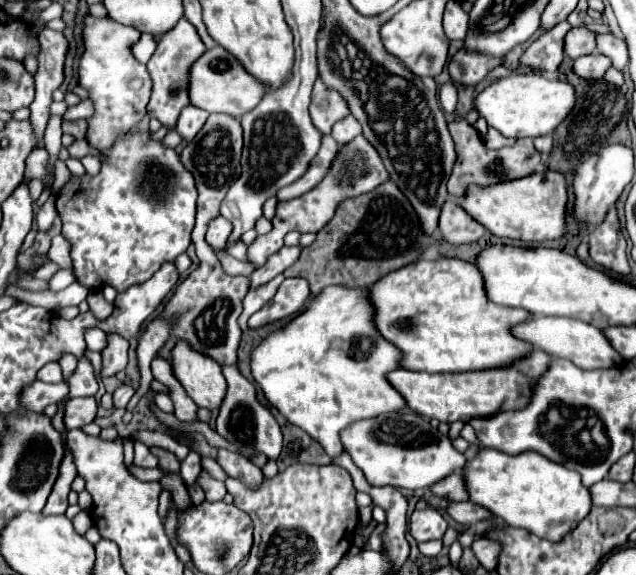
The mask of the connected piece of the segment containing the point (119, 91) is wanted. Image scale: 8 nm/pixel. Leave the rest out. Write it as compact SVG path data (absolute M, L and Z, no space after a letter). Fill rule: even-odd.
M87 16L85 20L85 54L81 56L79 66L79 84L91 92L91 100L95 102L95 116L89 118L87 136L91 144L99 148L109 148L119 132L131 132L139 120L147 114L145 106L151 96L151 78L147 66L139 64L131 48L139 42L141 32L123 26L115 20Z

